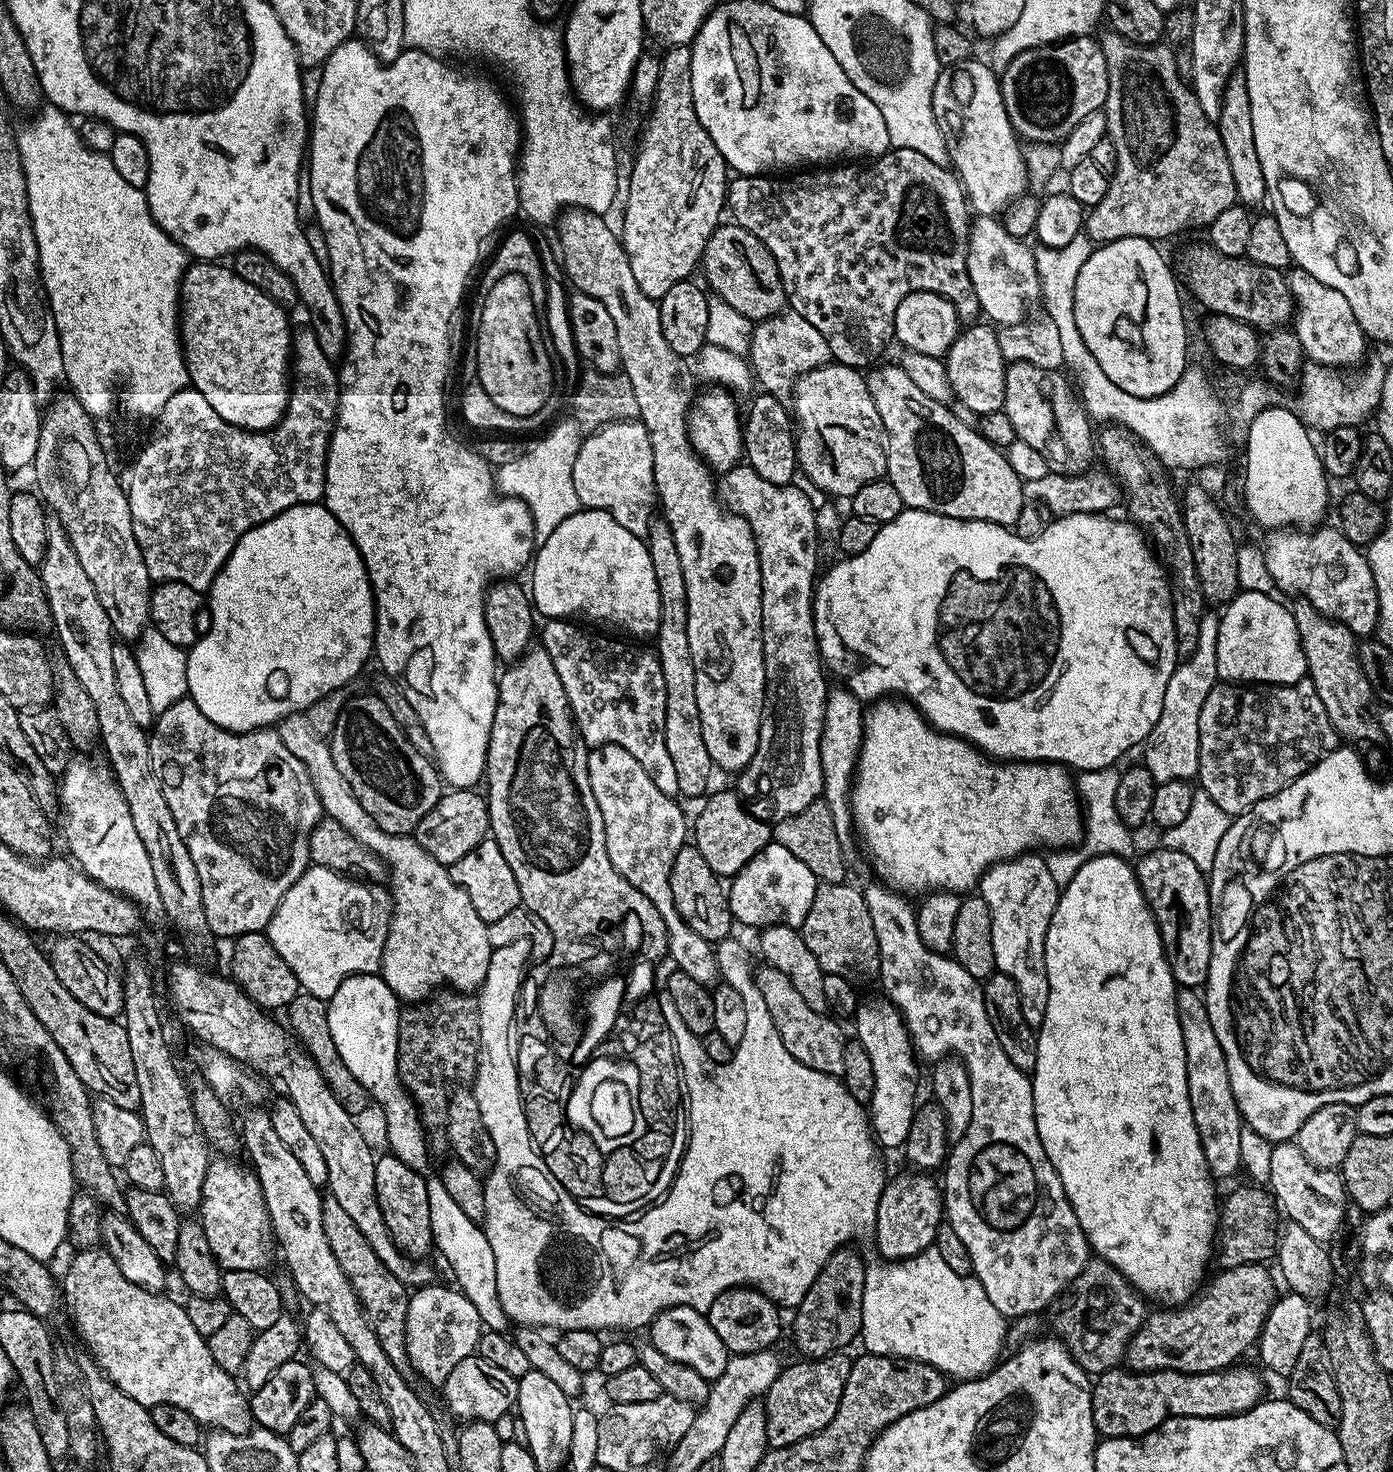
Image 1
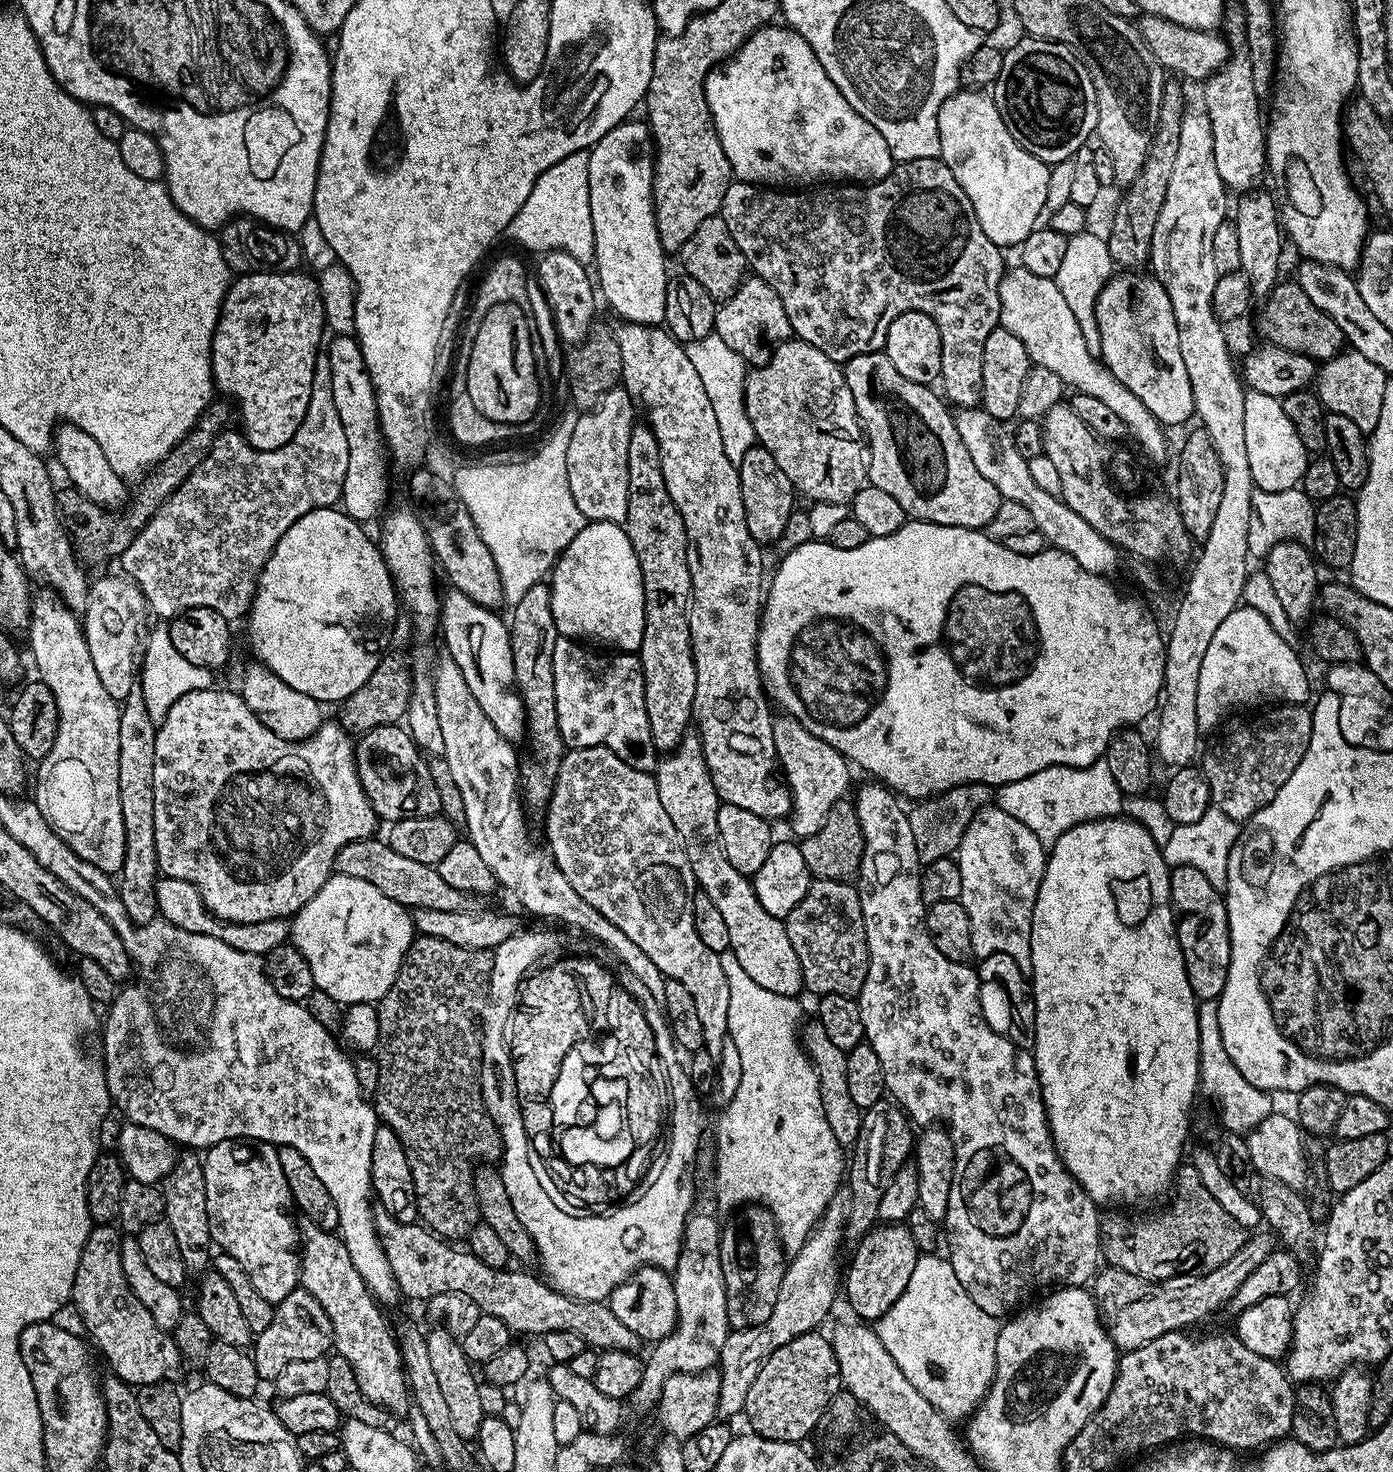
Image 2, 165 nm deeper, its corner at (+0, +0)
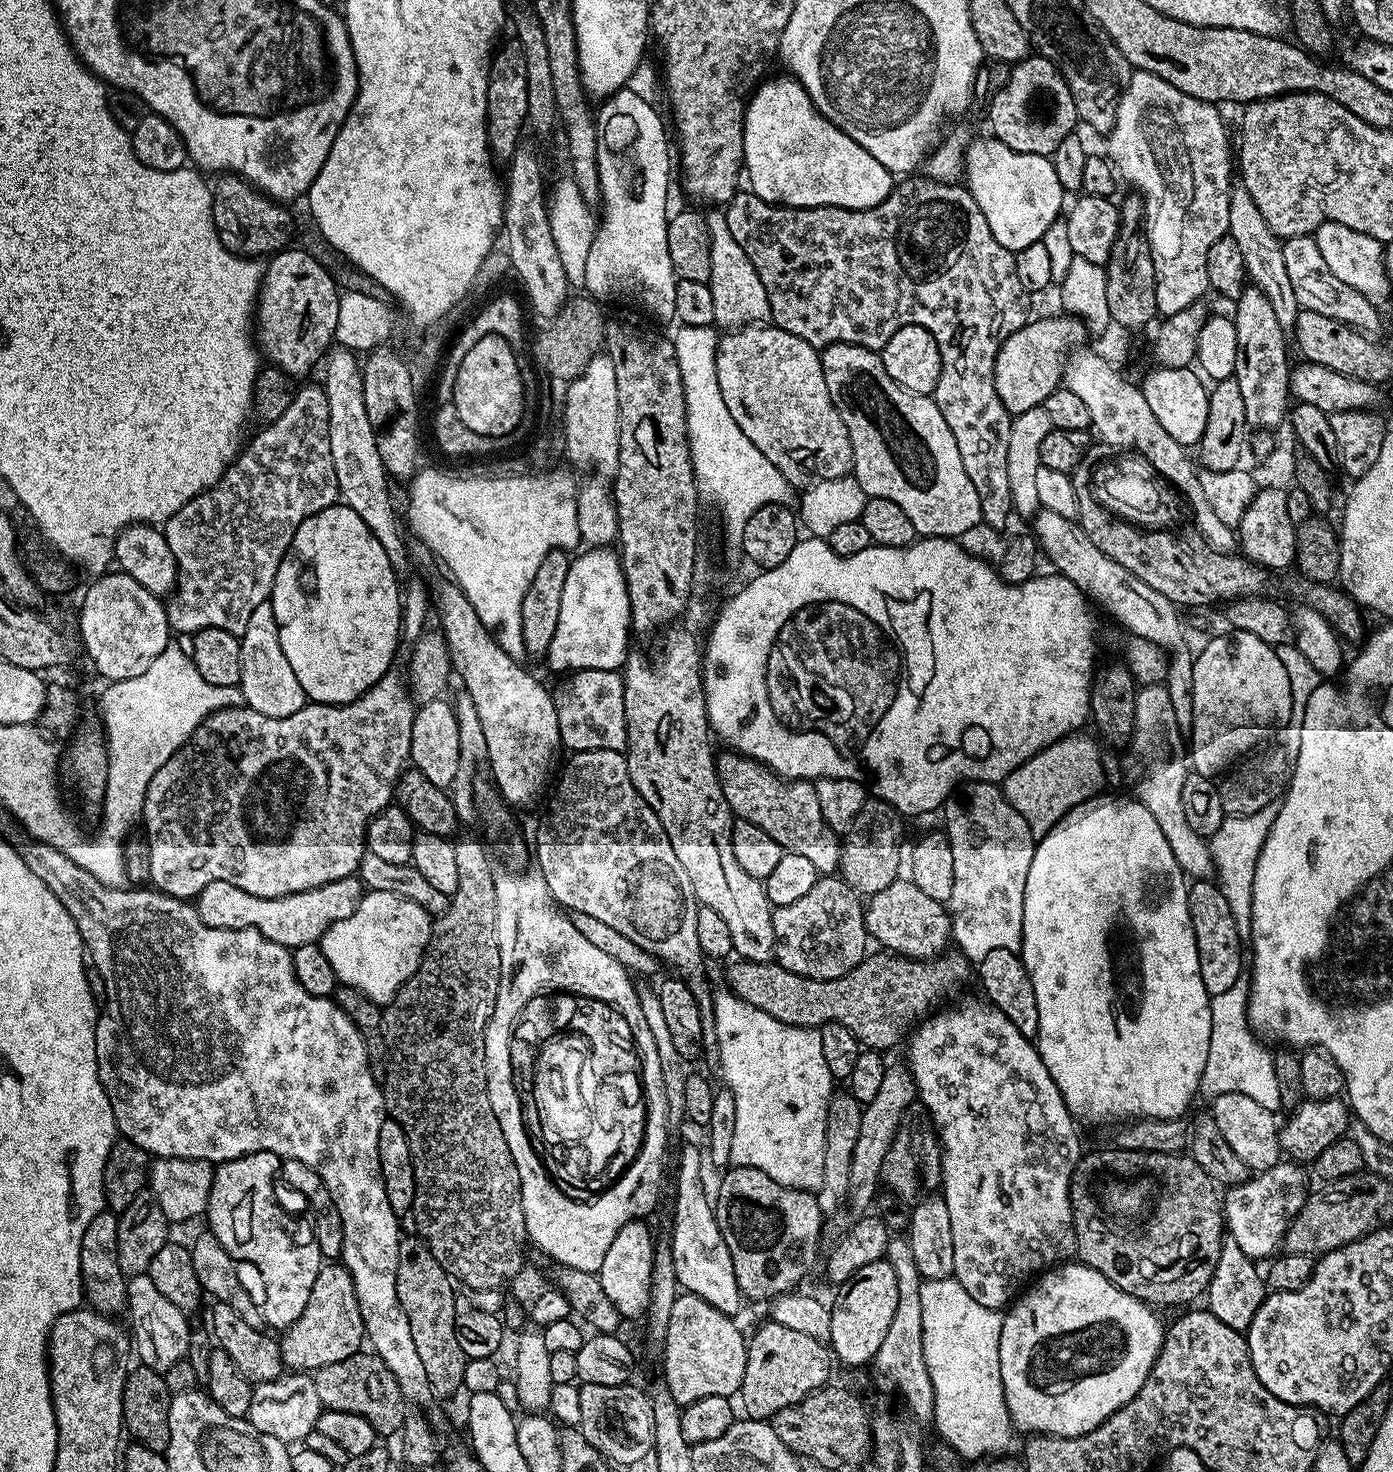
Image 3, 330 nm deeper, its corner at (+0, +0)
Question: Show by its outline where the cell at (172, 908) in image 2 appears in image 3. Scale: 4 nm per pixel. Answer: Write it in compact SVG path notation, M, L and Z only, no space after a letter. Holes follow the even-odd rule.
M355 875L318 886L314 890L286 894L282 898L258 898L258 894L246 894L246 890L238 890L238 886L233 886L231 882L215 880L195 893L194 907L198 918L202 918L206 926L226 930L253 928L258 930L258 934L270 938L270 942L278 942L278 946L291 950L317 943L321 934L334 922L340 922L354 912L365 891Z

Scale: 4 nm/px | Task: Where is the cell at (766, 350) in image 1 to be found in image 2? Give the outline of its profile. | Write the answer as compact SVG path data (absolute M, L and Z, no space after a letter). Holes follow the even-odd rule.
M759 278L745 279L740 289L717 307L714 332L752 366L765 364L771 358L775 345L783 344L794 336L782 298L778 298L776 291Z

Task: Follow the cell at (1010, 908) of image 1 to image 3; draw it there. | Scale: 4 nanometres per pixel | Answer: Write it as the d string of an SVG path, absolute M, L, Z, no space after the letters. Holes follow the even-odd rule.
M979 782L961 787L955 799L947 805L947 812L946 833L954 854L954 890L946 907L952 918L952 940L955 947L970 962L979 962L986 958L990 950L1019 952L1022 946L1026 874L1030 874L1030 862L1037 846L1026 818L1022 818L1022 814L1014 810L1014 806L1008 803L997 785Z

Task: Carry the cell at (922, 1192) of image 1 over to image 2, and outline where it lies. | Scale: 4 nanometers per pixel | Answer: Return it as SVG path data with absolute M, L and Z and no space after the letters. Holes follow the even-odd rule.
M884 1222L879 1226L873 1226L869 1232L855 1245L856 1253L848 1264L848 1277L843 1277L842 1292L848 1295L848 1304L857 1312L859 1319L864 1322L875 1322L881 1320L898 1302L898 1298L906 1290L910 1282L910 1274L914 1274L914 1266L918 1259L918 1251L912 1232L904 1222Z

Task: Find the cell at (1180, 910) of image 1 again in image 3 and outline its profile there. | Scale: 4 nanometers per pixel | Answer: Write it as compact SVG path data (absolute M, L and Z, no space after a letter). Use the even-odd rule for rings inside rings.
M1192 880L1188 890L1190 922L1194 926L1194 938L1200 955L1200 973L1209 997L1225 993L1238 982L1241 972L1245 971L1246 960L1240 957L1242 933L1230 914L1230 902L1222 894L1219 883L1207 880Z

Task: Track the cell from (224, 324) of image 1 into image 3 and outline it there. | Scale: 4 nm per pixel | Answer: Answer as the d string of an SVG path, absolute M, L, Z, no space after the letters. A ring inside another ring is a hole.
M289 246L267 261L254 313L254 339L261 357L269 365L282 369L293 378L304 376L316 363L319 365L325 353L333 347L339 300L342 295L337 281L332 281L331 274L310 253L296 247Z

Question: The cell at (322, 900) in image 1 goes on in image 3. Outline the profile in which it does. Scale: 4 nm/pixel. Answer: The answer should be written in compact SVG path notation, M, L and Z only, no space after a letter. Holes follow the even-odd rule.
M365 891L354 912L348 918L334 922L321 934L318 943L322 954L326 954L330 967L334 969L337 981L343 987L358 990L375 1004L386 1006L396 997L396 991L418 970L428 939L432 936L433 923L433 917L429 916L426 910L422 910L418 902L404 900L398 894L389 892Z

